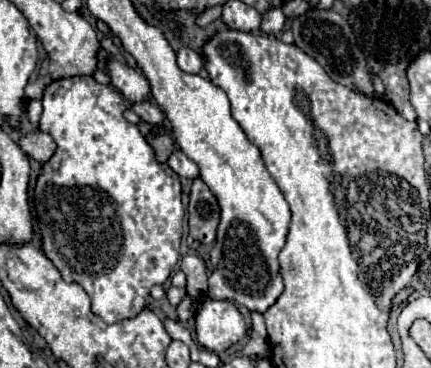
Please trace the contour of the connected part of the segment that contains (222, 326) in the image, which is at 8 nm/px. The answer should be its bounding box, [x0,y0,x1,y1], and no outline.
[196,298,248,352]

